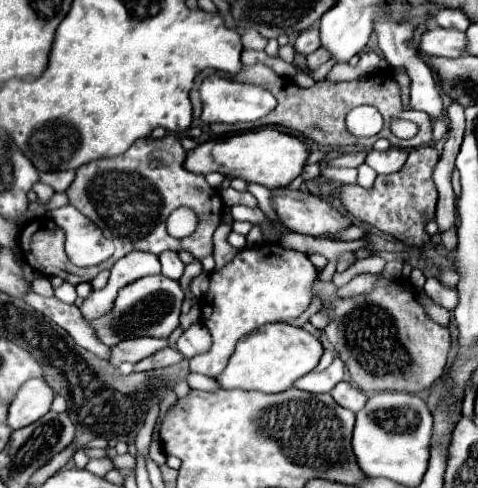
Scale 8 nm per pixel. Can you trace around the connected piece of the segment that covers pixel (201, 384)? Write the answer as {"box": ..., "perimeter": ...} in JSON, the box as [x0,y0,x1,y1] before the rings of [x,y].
{"box":[186,372,220,390],"perimeter":[[[190,372],[186,376],[186,380],[188,380],[190,388],[196,388],[196,390],[218,390],[220,388],[214,378],[208,378],[208,376],[202,376],[202,374],[194,374],[194,372]]]}

